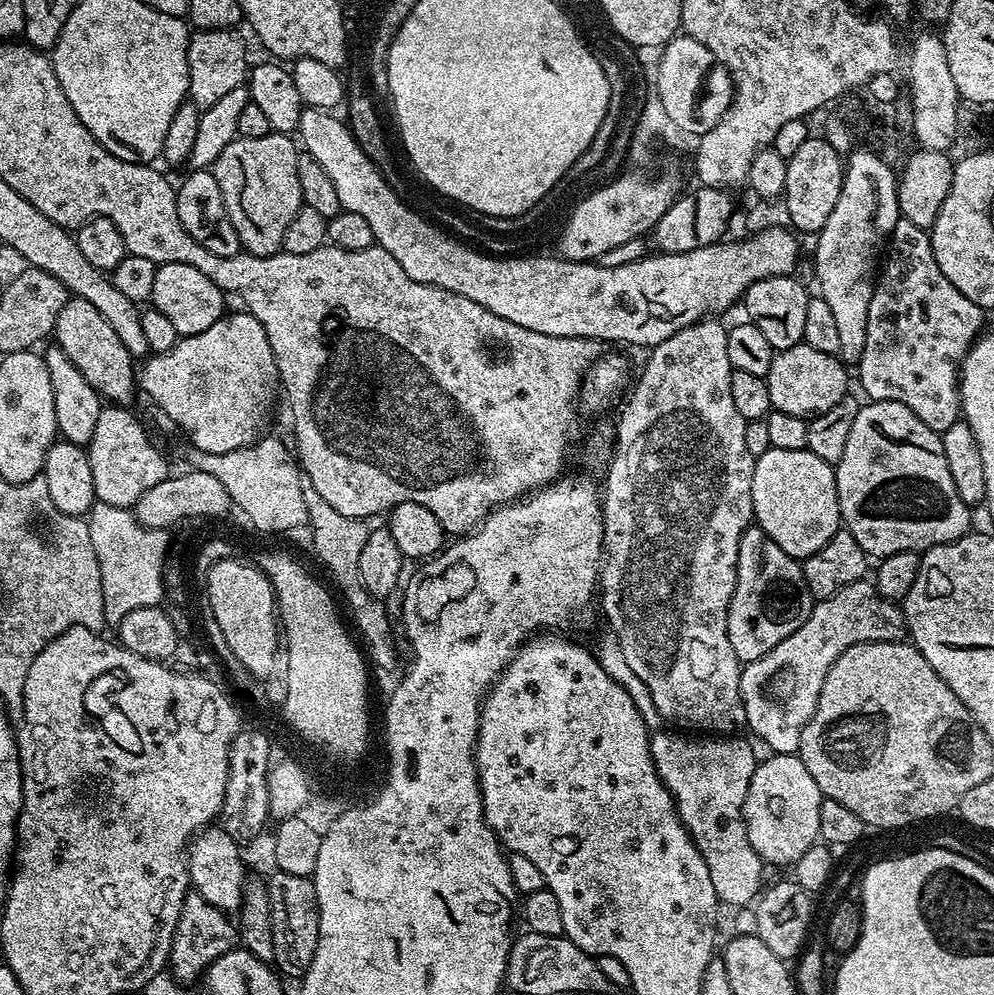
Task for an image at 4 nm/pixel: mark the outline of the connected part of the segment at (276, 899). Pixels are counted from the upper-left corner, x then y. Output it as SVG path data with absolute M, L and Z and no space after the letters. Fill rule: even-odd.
M279 870L273 873L266 880L266 891L270 898L270 926L274 926L274 964L281 977L303 978L314 958L314 950L318 950L320 915L316 891L309 877L286 874Z

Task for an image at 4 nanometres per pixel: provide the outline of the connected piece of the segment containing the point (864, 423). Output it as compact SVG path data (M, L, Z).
M874 400L861 406L847 438L846 451L834 467L843 527L854 534L858 546L862 546L870 558L883 558L954 542L959 536L967 536L973 527L973 509L958 498L954 478L950 478L941 433L930 430L930 426L926 426L926 422L922 422L910 406L902 406L902 402Z

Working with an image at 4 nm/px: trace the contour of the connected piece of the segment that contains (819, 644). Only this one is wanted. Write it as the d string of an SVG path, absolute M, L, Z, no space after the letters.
M871 579L850 582L850 586L842 586L842 590L834 595L815 601L806 622L802 622L802 626L798 626L790 638L782 638L782 642L778 642L770 654L762 654L762 658L749 660L741 667L740 693L748 719L747 727L764 743L769 743L776 754L799 753L802 730L806 730L806 722L810 722L818 706L818 694L822 694L822 682L830 666L834 666L834 662L838 662L840 655L850 650L850 646L862 642L894 642L904 640L905 636L906 625L901 605L882 595Z

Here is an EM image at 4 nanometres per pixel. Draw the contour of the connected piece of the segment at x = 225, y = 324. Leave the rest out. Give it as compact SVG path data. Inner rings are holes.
M239 310L240 312L229 311L227 314L220 316L218 322L214 322L214 326L210 326L210 330L202 330L202 334L194 334L193 336L181 336L176 341L176 345L169 352L157 352L149 355L143 361L142 367L138 372L138 388L141 393L145 392L178 427L184 432L189 432L188 440L191 446L198 452L209 452L210 454L226 454L230 450L238 450L246 448L261 439L262 433L265 431L264 423L268 420L268 411L272 408L272 403L276 400L276 392L278 396L278 385L280 384L280 376L276 372L276 359L270 350L270 342L266 338L266 330L262 330L262 322L258 322L258 318L254 318L247 310Z

